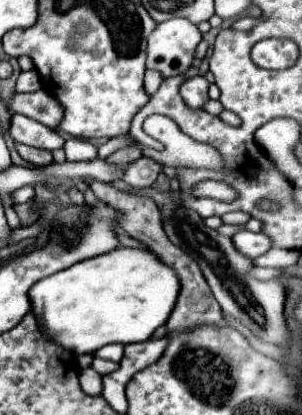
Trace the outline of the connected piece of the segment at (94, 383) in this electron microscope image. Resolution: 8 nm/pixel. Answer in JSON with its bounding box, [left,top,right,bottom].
[78,367,102,396]

